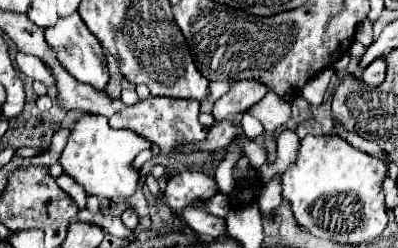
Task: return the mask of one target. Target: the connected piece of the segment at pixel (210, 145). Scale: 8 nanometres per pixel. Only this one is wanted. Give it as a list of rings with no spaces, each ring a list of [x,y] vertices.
[[[219,121],[207,131],[207,139],[203,143],[193,145],[195,151],[217,151],[221,147],[227,147],[229,141],[237,135],[237,121]]]

